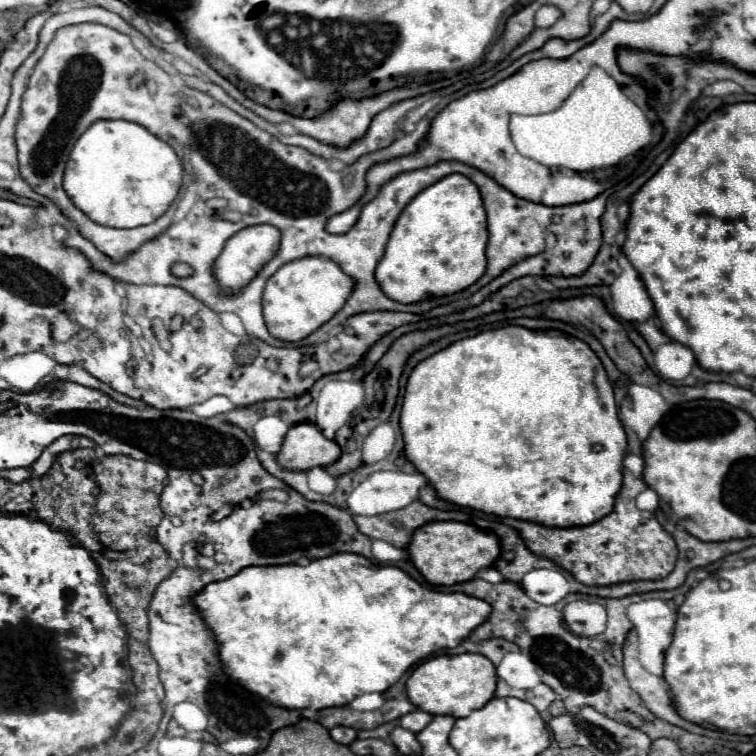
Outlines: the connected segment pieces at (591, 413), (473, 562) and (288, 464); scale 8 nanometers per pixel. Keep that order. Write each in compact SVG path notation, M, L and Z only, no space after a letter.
M508 325L500 329L482 331L474 337L454 341L446 349L420 361L406 383L406 393L402 399L400 411L400 429L404 439L404 455L408 461L428 479L436 495L448 503L478 509L496 517L524 519L540 523L544 527L582 527L600 521L614 507L614 499L622 485L622 459L626 455L626 433L618 419L618 409L612 393L612 385L604 371L604 365L596 353L582 339L552 333L552 331L534 331L518 325Z
M432 521L418 527L412 533L406 551L414 567L422 573L422 577L428 583L448 587L454 583L470 581L480 569L490 567L496 561L496 555L500 555L500 543L496 543L496 535L488 531L480 531L468 523Z
M314 423L292 425L276 453L278 465L294 471L308 471L312 467L326 467L340 457L336 441L324 439Z

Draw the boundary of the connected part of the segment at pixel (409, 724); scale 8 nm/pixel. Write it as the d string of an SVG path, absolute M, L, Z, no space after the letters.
M416 709L416 711L408 713L408 715L404 715L404 717L400 719L400 725L402 725L404 729L412 731L412 733L418 733L418 731L422 731L422 729L430 723L430 719L432 719L430 713Z

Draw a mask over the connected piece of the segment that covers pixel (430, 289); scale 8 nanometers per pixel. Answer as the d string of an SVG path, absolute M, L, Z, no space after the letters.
M460 173L448 175L420 191L402 211L390 233L386 253L376 265L374 279L390 299L400 303L462 291L484 273L486 241L486 211L478 187Z

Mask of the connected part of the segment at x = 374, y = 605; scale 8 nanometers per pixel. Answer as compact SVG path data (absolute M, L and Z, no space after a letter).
M330 555L328 559L314 559L306 567L302 565L292 565L292 567L246 567L238 575L210 583L202 593L194 597L196 607L204 615L204 621L208 627L214 631L216 641L220 643L220 661L224 663L224 669L232 679L236 679L242 687L248 691L260 695L262 699L268 699L276 707L286 707L286 709L324 709L324 707L344 707L350 705L350 701L362 693L384 693L390 685L394 685L412 665L422 661L424 657L430 657L432 653L448 647L460 645L484 619L488 619L492 607L484 603L482 599L464 595L464 593L444 593L444 591L434 591L418 581L414 581L408 573L394 565L382 565L382 563L372 563L362 555Z

